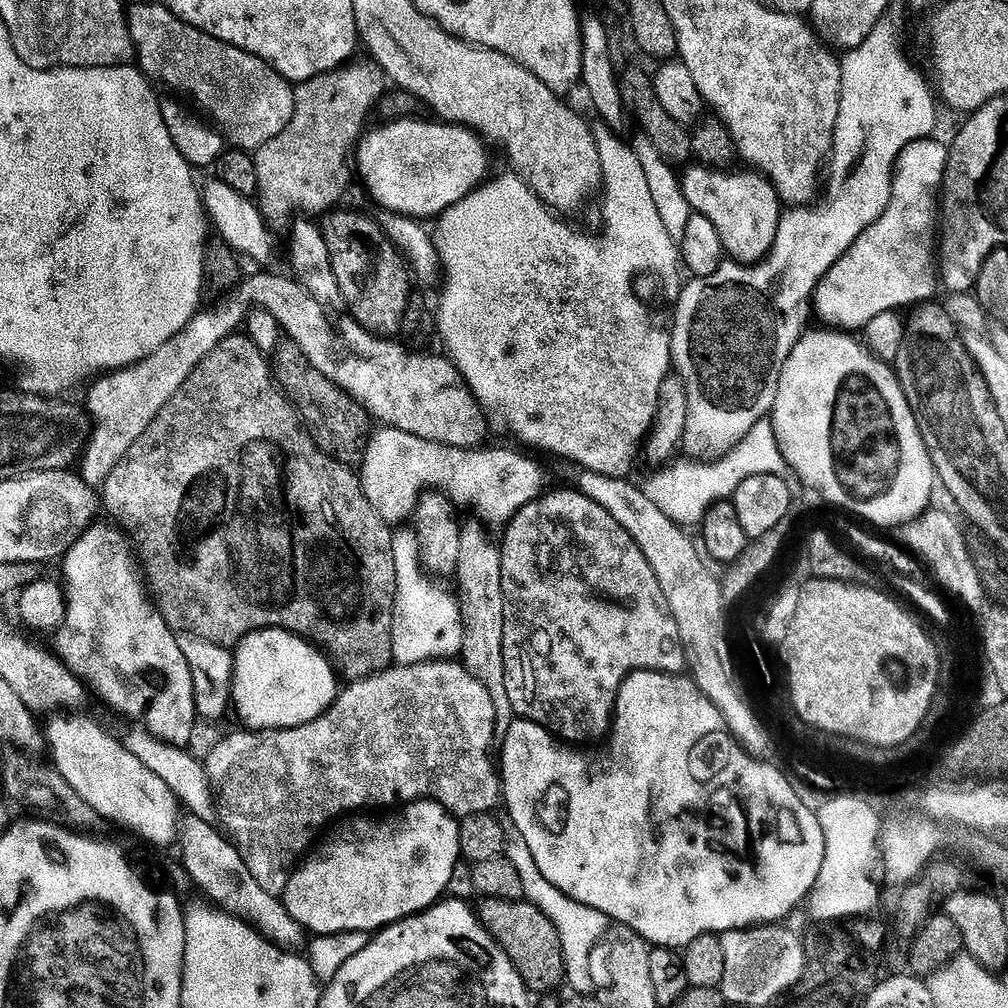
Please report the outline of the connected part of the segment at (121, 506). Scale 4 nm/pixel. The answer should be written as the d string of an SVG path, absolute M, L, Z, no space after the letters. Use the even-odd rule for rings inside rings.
M233 334L226 337L220 344L217 344L216 349L194 370L194 374L190 374L190 378L186 378L182 390L178 390L178 394L174 394L174 398L170 398L170 402L166 402L166 406L162 406L158 418L154 418L154 422L150 422L146 434L142 434L142 438L138 438L138 442L134 442L134 446L130 446L130 450L122 458L122 462L118 462L118 466L114 466L111 474L104 479L102 485L102 508L103 511L105 508L113 516L111 519L130 537L131 543L134 545L135 555L138 557L139 567L142 569L143 579L146 581L146 587L155 603L156 609L162 614L164 621L172 627L173 632L185 636L196 636L199 640L205 640L219 648L232 650L252 632L260 632L263 628L281 628L294 636L300 636L302 639L315 644L331 660L333 669L343 679L345 676L345 681L348 682L364 680L368 676L376 676L379 672L385 672L387 668L393 667L392 620L396 616L396 567L394 566L394 546L392 545L394 539L393 529L380 517L378 510L374 510L374 506L370 506L370 502L364 493L364 488L360 485L359 475L349 465L339 464L334 458L330 458L313 442L296 409L292 407L287 396L280 391L272 375L272 365L269 357L258 350L258 346L248 335Z

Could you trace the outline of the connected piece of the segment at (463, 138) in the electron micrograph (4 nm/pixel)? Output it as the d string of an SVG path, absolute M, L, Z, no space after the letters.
M424 118L388 122L380 126L384 128L376 128L373 132L371 129L361 139L354 152L354 164L360 167L364 184L369 194L380 203L381 209L413 218L436 218L485 183L489 175L488 156L484 153L485 141L470 128L447 122L435 123L427 124Z

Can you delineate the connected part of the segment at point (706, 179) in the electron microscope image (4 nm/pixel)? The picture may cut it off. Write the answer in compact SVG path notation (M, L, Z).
M689 167L689 172L682 176L686 202L690 202L693 213L710 218L714 230L718 230L718 238L722 238L725 253L735 263L745 266L759 264L771 252L780 225L782 201L775 186L752 170L731 176L734 174L728 170L695 167Z

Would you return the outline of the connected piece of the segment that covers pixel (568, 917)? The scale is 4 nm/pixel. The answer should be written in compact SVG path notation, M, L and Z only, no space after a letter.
M512 830L507 833L504 841L504 850L510 862L522 874L522 882L527 899L531 903L537 904L554 922L558 930L558 938L562 942L562 954L564 955L565 981L571 986L572 992L577 995L589 995L593 991L592 979L589 974L590 954L599 946L604 935L610 931L610 921L606 914L562 894L558 886L546 882L542 870L538 870L538 862L534 862L534 854L530 854L530 846L526 846L526 838L522 834Z

